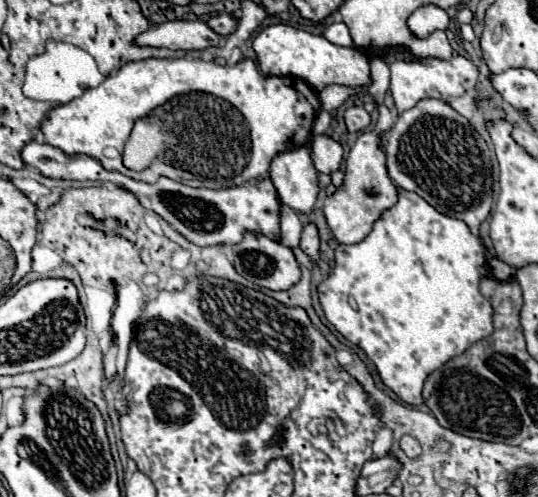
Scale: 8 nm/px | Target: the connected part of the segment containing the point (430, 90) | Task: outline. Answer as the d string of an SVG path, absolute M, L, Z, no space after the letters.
M453 56L451 60L437 60L437 58L425 58L419 62L393 62L391 64L391 94L395 98L395 106L399 112L405 112L407 108L415 106L421 98L455 98L463 96L465 92L473 90L477 82L477 66L463 58Z

